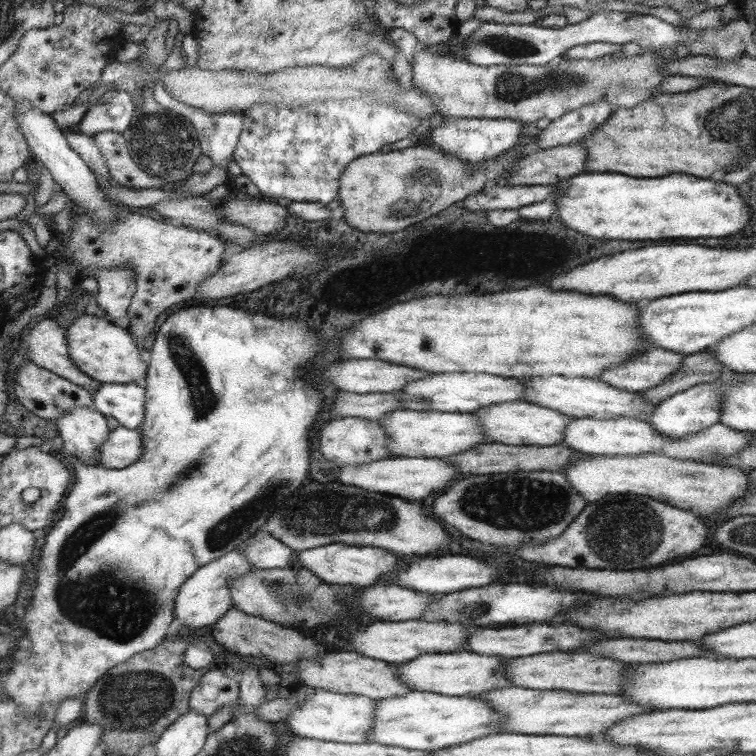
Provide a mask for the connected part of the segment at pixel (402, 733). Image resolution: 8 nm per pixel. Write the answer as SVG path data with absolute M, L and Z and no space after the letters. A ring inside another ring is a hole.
M409 690L407 694L377 701L369 742L383 746L401 746L407 750L434 751L449 746L463 745L489 734L503 730L500 711L469 696L449 697L432 691Z

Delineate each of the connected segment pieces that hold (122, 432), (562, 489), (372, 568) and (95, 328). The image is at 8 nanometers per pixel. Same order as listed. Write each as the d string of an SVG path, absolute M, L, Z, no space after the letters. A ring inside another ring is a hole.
M119 425L111 430L108 440L101 446L101 453L96 456L97 465L103 471L123 469L140 460L143 452L144 444L139 430L129 430Z
M511 471L503 474L467 476L453 482L449 490L439 494L431 508L445 524L453 526L459 534L497 546L535 545L561 536L565 528L576 520L587 500L560 471ZM473 502L473 518L471 518ZM489 502L489 512L485 510ZM487 522L487 524L485 524Z
M333 543L316 546L295 553L294 567L300 566L313 572L321 583L351 584L355 588L377 584L379 574L381 578L395 570L395 556L387 550L373 546L347 546L344 543Z
M83 314L73 319L65 331L68 340L68 354L89 378L103 384L133 383L147 376L147 366L141 359L141 350L127 330L114 326L112 322Z

